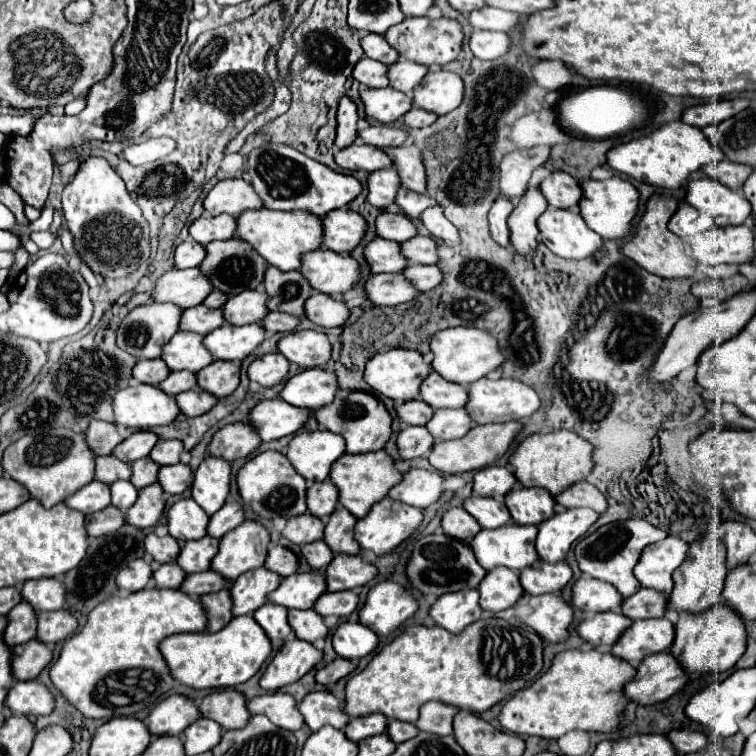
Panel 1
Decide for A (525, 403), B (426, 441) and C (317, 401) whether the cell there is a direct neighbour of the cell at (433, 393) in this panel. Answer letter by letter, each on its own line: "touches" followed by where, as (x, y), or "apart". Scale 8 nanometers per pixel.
A: touches (469, 395)
B: apart
C: apart

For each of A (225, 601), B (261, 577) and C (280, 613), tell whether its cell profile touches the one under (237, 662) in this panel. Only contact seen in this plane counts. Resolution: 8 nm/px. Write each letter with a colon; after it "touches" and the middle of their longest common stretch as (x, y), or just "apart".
A: touches (219, 629)
B: touches (243, 614)
C: touches (264, 630)

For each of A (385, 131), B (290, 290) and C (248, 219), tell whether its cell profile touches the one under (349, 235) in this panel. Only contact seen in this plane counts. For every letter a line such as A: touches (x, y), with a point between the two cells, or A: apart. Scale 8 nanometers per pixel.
A: apart
B: apart
C: touches (322, 232)

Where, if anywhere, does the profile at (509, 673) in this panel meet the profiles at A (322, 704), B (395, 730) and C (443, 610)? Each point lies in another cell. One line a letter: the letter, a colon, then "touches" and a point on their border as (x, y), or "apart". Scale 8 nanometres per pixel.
A: touches (345, 709)
B: touches (401, 720)
C: touches (455, 633)

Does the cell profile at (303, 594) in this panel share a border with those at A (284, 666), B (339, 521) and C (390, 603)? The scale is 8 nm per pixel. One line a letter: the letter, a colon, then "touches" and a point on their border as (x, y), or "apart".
A: apart
B: apart
C: apart

